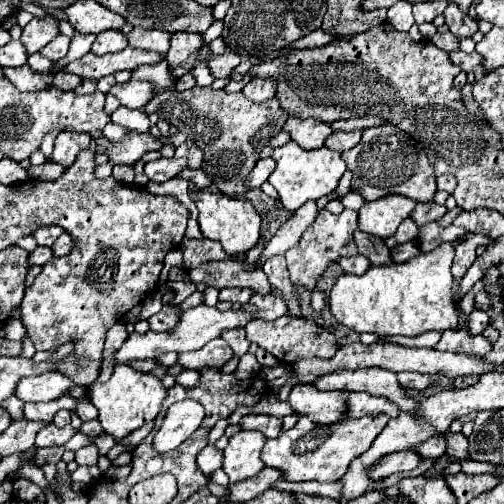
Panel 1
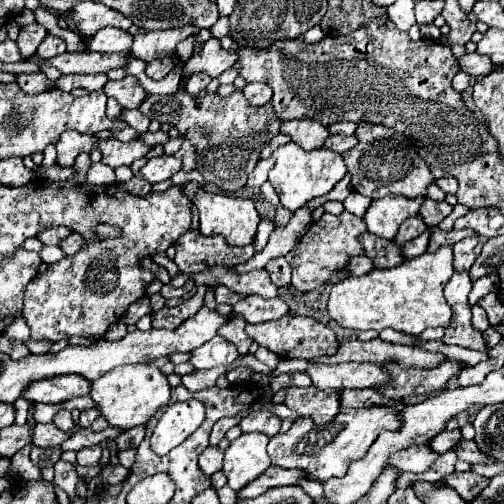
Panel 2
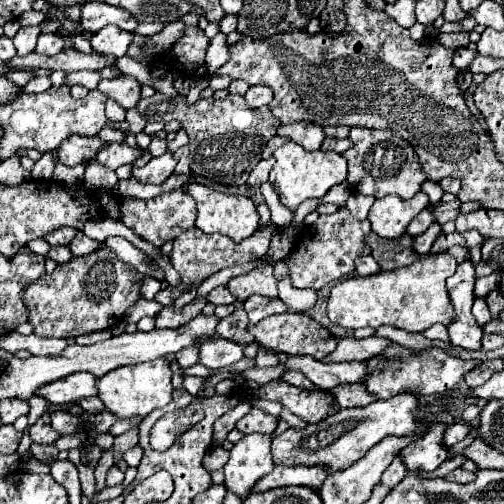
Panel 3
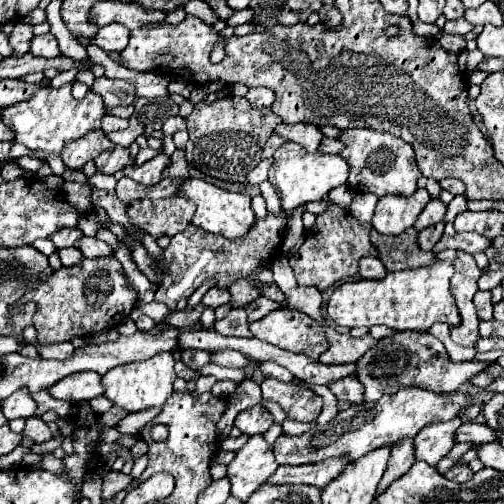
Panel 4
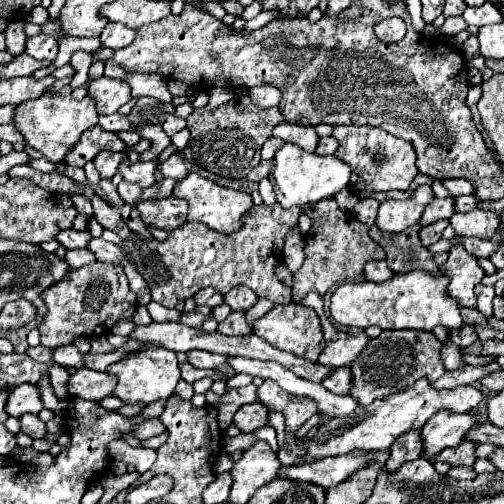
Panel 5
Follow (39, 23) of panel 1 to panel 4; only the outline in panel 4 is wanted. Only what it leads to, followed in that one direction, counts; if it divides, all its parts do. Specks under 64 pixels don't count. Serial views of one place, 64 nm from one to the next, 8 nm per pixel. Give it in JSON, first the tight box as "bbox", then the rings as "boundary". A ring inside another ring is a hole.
{"bbox":[10,22,32,56],"boundary":[[[16,22],[14,30],[10,32],[10,46],[14,50],[14,56],[22,56],[28,52],[30,48],[30,40],[32,40],[32,26],[24,24],[24,22]]]}

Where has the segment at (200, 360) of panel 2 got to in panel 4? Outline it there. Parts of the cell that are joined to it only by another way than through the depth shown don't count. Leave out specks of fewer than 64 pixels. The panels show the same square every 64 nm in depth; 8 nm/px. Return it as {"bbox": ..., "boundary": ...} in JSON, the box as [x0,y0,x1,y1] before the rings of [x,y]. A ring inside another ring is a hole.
{"bbox":[212,350,250,368],"boundary":[[[236,350],[214,352],[212,358],[214,358],[214,364],[218,364],[218,366],[228,366],[228,368],[246,368],[246,366],[250,364],[250,360],[248,360],[244,354],[236,352]]]}

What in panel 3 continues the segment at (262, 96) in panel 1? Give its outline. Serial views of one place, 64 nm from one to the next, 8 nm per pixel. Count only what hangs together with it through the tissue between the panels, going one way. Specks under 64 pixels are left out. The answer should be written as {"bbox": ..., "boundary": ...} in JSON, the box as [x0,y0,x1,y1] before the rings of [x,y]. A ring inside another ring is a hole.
{"bbox":[244,86,272,108],"boundary":[[[250,86],[250,90],[246,92],[244,98],[250,108],[262,108],[262,106],[270,104],[272,90],[268,86]]]}

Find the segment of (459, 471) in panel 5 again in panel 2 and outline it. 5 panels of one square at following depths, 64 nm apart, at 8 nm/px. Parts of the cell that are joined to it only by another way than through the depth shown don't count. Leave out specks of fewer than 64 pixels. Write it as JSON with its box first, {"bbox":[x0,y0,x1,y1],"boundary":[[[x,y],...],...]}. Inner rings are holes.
{"bbox":[444,472,484,502],"boundary":[[[452,472],[444,478],[444,482],[454,488],[466,502],[476,498],[480,494],[480,488],[484,488],[484,476],[474,472]]]}

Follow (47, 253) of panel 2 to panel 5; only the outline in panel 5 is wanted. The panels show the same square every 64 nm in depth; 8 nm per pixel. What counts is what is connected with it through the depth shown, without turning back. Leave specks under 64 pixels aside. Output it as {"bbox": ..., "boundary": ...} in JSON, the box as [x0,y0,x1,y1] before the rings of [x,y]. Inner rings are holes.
{"bbox":[64,248,96,268],"boundary":[[[86,248],[84,250],[68,250],[64,258],[68,260],[70,268],[82,268],[82,266],[88,266],[88,264],[96,262],[96,256],[92,252],[88,252]]]}

